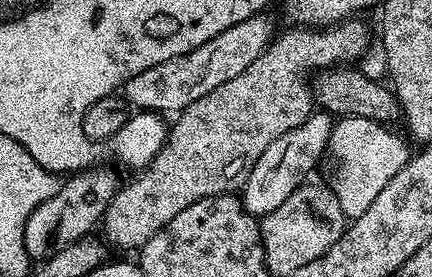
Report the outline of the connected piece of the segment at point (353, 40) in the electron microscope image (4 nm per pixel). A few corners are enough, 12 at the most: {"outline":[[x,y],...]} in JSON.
{"outline":[[363,18],[280,31],[174,117],[103,211],[142,249],[242,189],[316,107],[314,70],[366,57]]}

